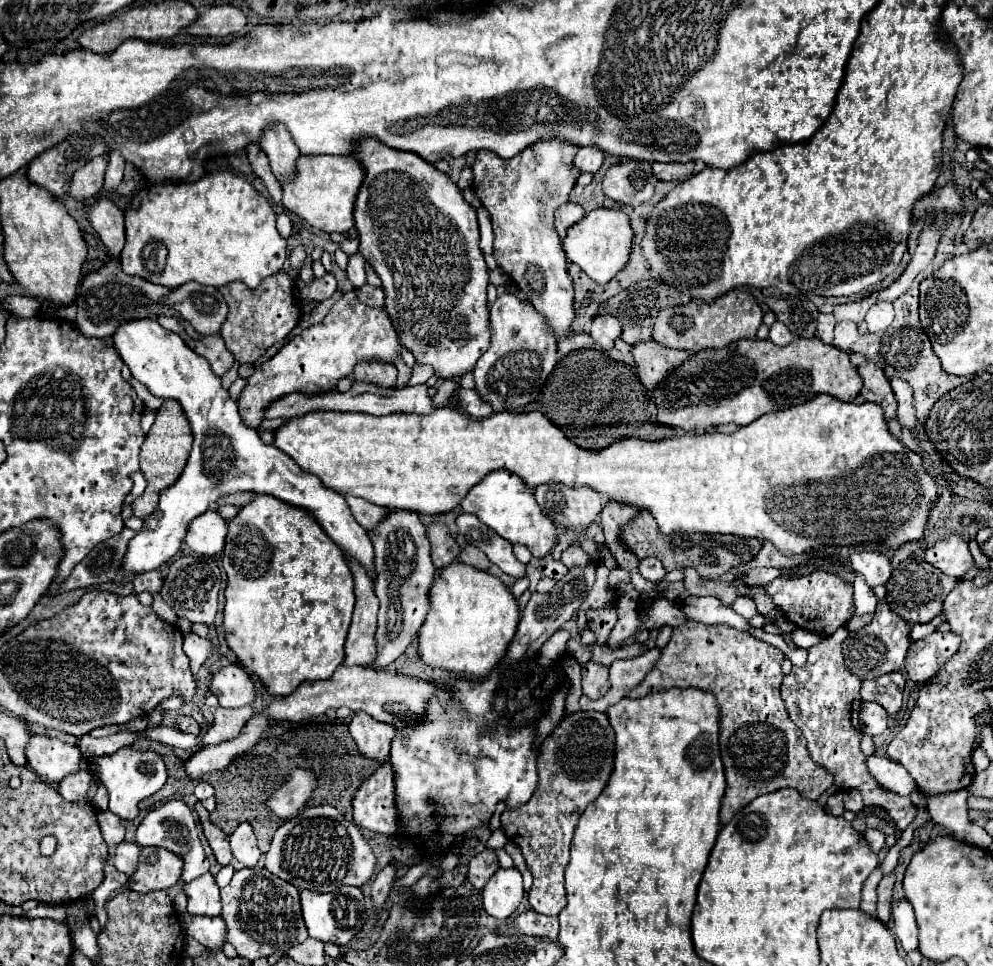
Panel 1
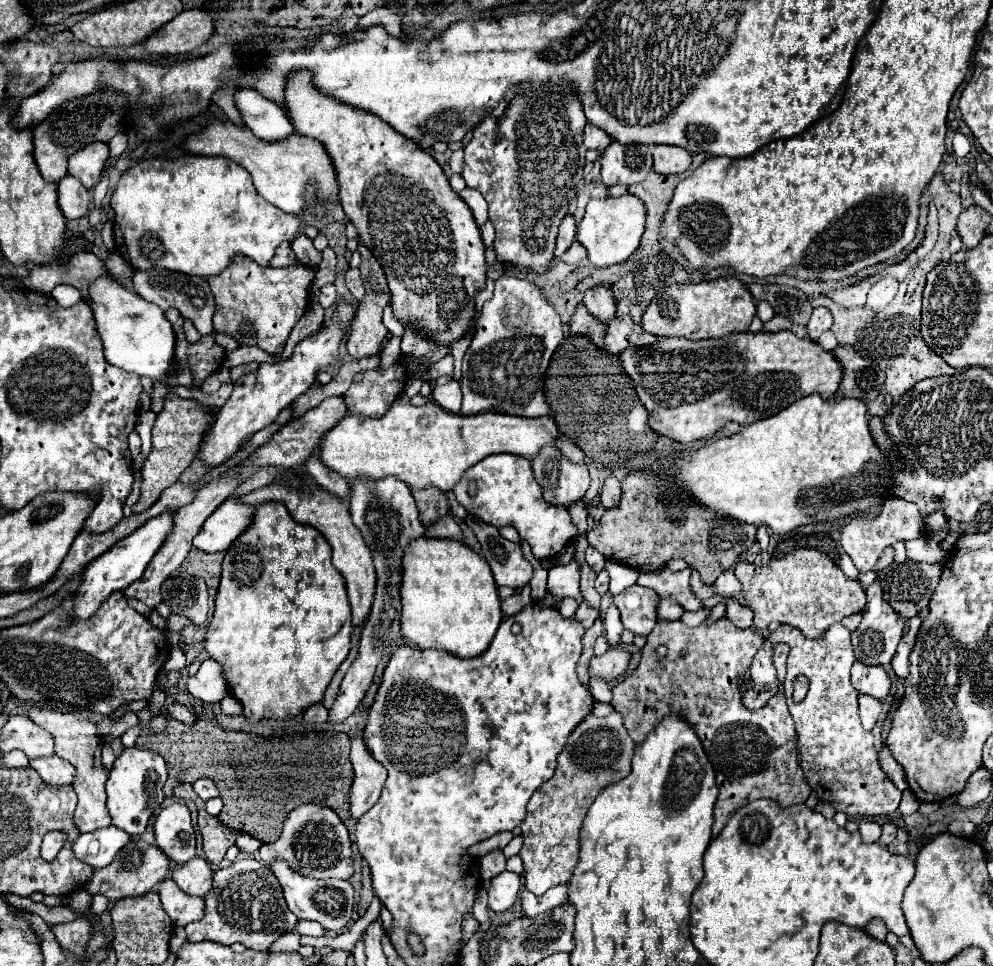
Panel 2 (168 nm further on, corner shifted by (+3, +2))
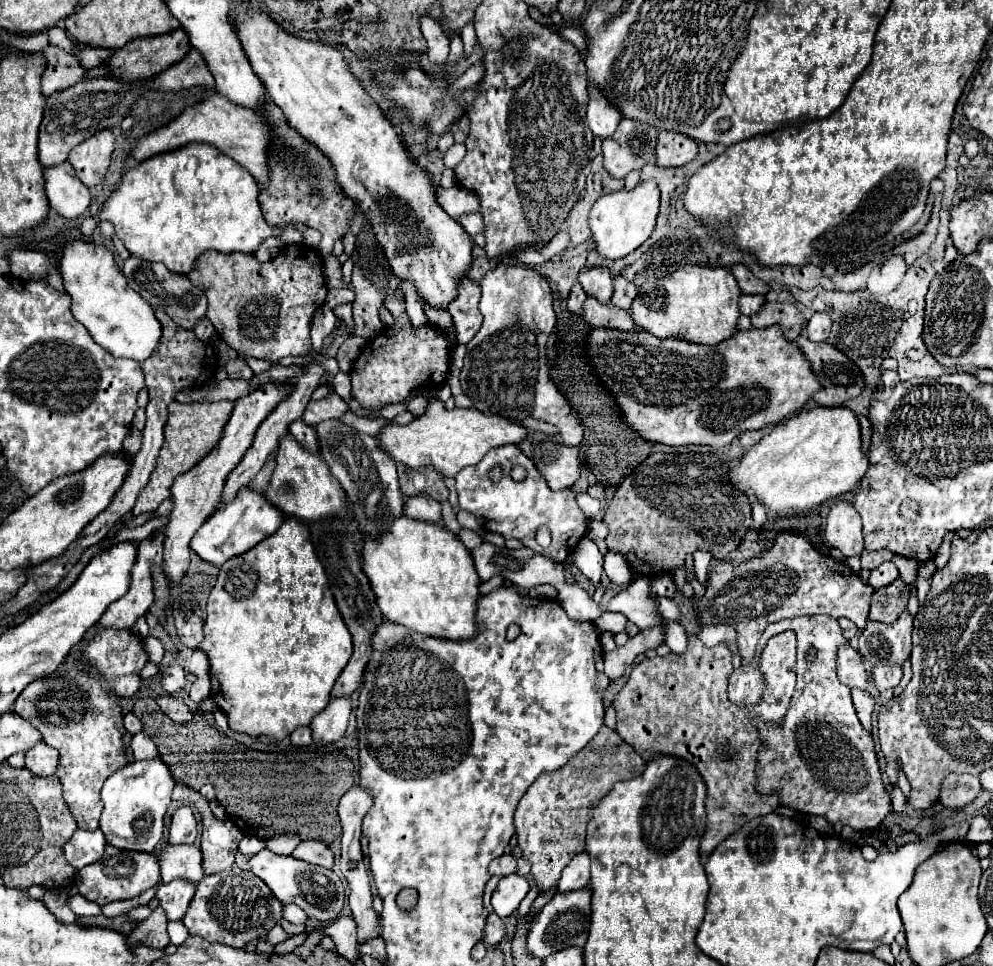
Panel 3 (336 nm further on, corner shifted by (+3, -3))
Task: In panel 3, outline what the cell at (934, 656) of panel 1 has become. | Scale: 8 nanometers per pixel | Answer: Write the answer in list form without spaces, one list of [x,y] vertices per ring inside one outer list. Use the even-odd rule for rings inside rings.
[[[877,665],[873,667],[873,681],[879,691],[893,689],[901,683],[903,669],[899,665]]]

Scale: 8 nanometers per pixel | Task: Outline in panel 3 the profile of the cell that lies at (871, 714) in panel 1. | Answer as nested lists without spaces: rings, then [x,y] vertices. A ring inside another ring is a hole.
[[[853,689],[851,697],[853,697],[853,705],[857,709],[861,725],[867,731],[871,731],[871,715],[873,715],[873,707],[875,707],[875,697],[865,693],[865,691],[859,691],[859,689]]]

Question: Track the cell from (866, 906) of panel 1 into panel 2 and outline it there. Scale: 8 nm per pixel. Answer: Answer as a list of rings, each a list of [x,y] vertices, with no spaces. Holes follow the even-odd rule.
[[[873,920],[871,924],[865,926],[865,930],[875,940],[885,940],[885,936],[887,936],[887,928],[885,928],[885,924],[881,920]]]

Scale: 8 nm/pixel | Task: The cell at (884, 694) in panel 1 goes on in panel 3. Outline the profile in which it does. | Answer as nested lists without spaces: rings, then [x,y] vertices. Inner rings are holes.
[[[853,647],[839,649],[837,675],[839,675],[841,683],[845,683],[851,689],[867,691],[867,687],[871,683],[867,671],[865,671],[865,665],[863,665],[863,657]]]

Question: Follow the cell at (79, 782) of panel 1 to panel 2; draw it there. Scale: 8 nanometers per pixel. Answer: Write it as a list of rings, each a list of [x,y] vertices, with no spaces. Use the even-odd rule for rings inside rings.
[[[57,754],[43,756],[41,760],[31,760],[29,766],[35,768],[39,776],[51,786],[65,786],[71,784],[75,778],[75,768]]]

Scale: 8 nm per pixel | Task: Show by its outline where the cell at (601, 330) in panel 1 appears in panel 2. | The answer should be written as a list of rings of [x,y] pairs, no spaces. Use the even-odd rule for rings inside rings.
[[[603,284],[599,288],[589,288],[585,292],[585,296],[583,296],[583,304],[601,322],[607,322],[607,320],[611,320],[615,316],[613,292],[607,286],[603,286]]]

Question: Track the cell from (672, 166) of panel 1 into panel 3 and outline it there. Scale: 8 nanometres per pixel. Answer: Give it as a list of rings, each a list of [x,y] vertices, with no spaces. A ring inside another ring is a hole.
[[[659,131],[657,135],[657,167],[681,167],[693,161],[697,143],[681,133]]]

